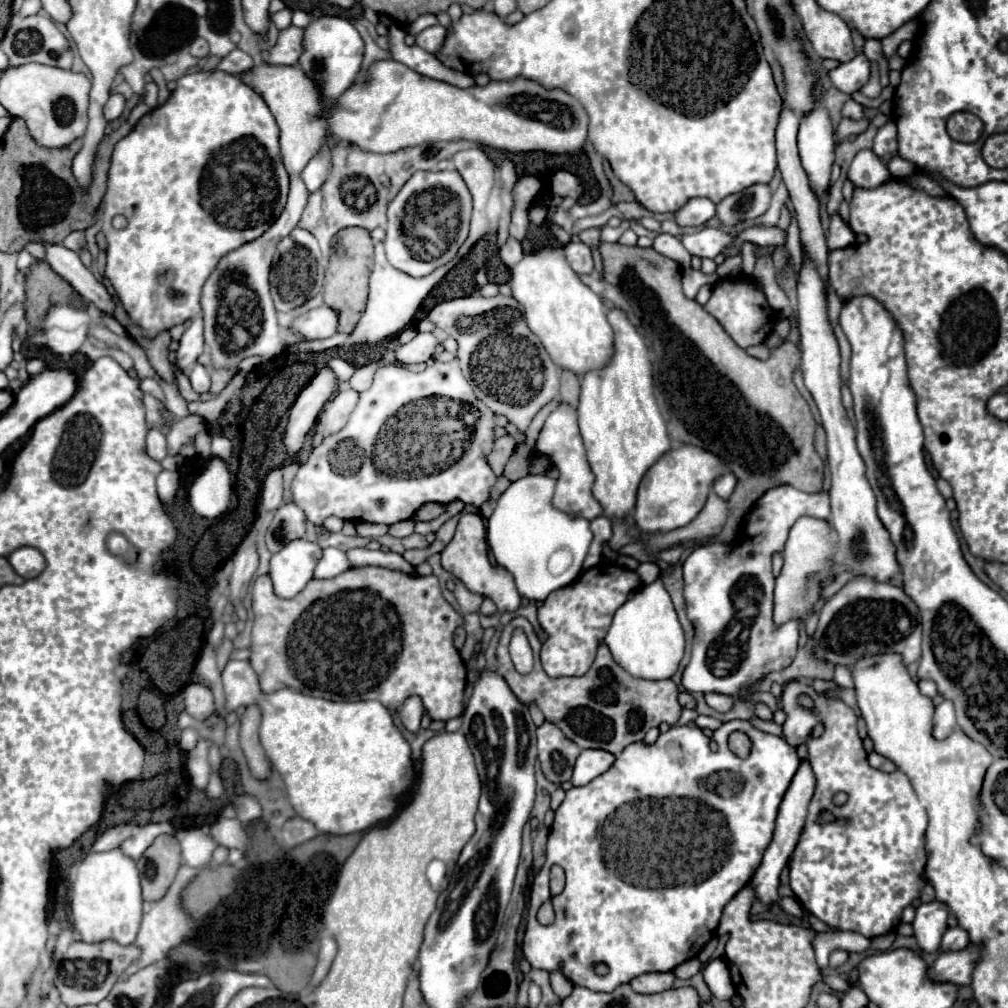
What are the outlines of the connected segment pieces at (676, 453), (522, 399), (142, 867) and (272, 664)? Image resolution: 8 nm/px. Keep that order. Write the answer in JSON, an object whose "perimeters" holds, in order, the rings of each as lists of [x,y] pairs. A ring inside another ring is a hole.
{"perimeters":[[[[683,444],[677,450],[665,452],[643,476],[637,502],[633,508],[633,520],[643,532],[671,532],[689,524],[703,508],[713,480],[721,474],[721,460],[697,446]]],[[[501,294],[493,298],[455,298],[437,304],[427,318],[459,342],[457,358],[469,362],[461,364],[461,370],[473,386],[475,396],[495,414],[507,416],[521,432],[547,402],[559,396],[559,368],[553,364],[539,338],[527,328],[523,308],[515,298]]],[[[161,834],[137,860],[143,900],[161,900],[181,866],[181,848],[175,836]]],[[[377,566],[349,568],[331,580],[313,578],[305,590],[291,600],[277,598],[273,594],[271,578],[259,576],[253,584],[253,614],[255,626],[249,662],[259,676],[263,692],[293,688],[333,702],[379,700],[391,714],[397,714],[407,698],[419,696],[425,714],[433,720],[457,718],[465,710],[463,696],[467,686],[467,668],[453,646],[453,632],[463,624],[463,618],[443,598],[435,574],[411,576]],[[297,618],[301,618],[301,650],[289,650],[291,628]]]]}

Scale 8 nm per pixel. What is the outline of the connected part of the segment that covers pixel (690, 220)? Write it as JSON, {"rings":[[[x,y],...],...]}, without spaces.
{"rings":[[[693,198],[675,212],[675,222],[679,226],[703,226],[717,214],[715,208],[715,202],[711,202],[709,198]]]}

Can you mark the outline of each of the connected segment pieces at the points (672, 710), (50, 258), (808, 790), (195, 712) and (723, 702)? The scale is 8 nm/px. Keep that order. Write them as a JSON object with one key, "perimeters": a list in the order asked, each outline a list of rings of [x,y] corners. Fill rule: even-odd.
{"perimeters":[[[[525,618],[511,620],[505,626],[497,646],[497,664],[499,664],[497,672],[507,680],[507,684],[511,686],[511,690],[521,702],[531,704],[535,700],[541,712],[545,714],[545,720],[551,720],[553,724],[557,724],[563,730],[563,734],[569,740],[573,740],[579,748],[601,748],[611,754],[619,754],[625,746],[639,742],[649,728],[657,728],[661,724],[667,724],[667,726],[677,724],[683,708],[677,700],[679,690],[671,680],[641,680],[631,676],[613,660],[605,644],[599,646],[597,658],[585,676],[553,680],[541,668],[539,646],[541,642],[537,640],[531,624]],[[517,628],[521,628],[527,634],[527,640],[535,656],[535,668],[527,676],[521,676],[515,672],[507,650],[511,634]]],[[[47,244],[47,264],[65,278],[87,302],[95,304],[105,316],[113,316],[115,300],[107,288],[81,264],[79,256],[73,250],[67,250],[61,244]]],[[[803,760],[799,764],[799,770],[797,774],[793,776],[793,782],[789,786],[789,790],[785,792],[785,798],[779,806],[779,816],[777,816],[777,826],[775,826],[775,834],[773,834],[773,842],[769,844],[769,848],[765,850],[765,856],[763,856],[763,862],[761,866],[755,870],[753,878],[751,878],[751,886],[755,888],[755,896],[761,900],[761,902],[773,902],[773,904],[779,904],[787,914],[791,916],[797,916],[797,918],[803,918],[803,908],[799,902],[795,902],[795,898],[781,898],[777,894],[777,888],[779,888],[779,874],[783,870],[783,866],[789,862],[789,856],[793,852],[793,848],[797,846],[797,840],[799,840],[799,834],[801,834],[801,828],[805,824],[805,816],[807,816],[807,808],[809,808],[809,800],[813,798],[813,792],[815,792],[815,776],[813,776],[813,770],[811,770],[811,764],[809,760]]],[[[189,684],[183,690],[185,712],[189,712],[197,720],[207,720],[215,712],[213,692],[203,684]]],[[[711,692],[711,694],[705,694],[705,702],[707,702],[711,708],[715,708],[717,712],[727,712],[727,710],[733,706],[733,702],[735,702],[735,700],[733,700],[731,696]]]]}

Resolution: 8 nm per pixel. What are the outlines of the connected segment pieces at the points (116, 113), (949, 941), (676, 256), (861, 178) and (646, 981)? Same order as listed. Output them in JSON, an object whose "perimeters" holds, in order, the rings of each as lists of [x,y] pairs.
{"perimeters":[[[[111,94],[109,102],[103,108],[103,114],[105,114],[107,120],[115,120],[115,118],[121,116],[123,108],[125,108],[125,98],[121,94]]],[[[953,926],[945,930],[941,946],[943,950],[961,950],[967,946],[967,940],[969,940],[969,934],[961,926]]],[[[657,234],[655,242],[653,242],[653,248],[659,254],[663,254],[663,256],[675,260],[675,262],[679,262],[685,268],[691,266],[691,254],[685,250],[685,246],[681,244],[681,240],[675,238],[675,236],[671,236],[671,234]]],[[[861,150],[855,156],[855,160],[851,162],[847,178],[855,188],[871,190],[871,188],[877,188],[883,182],[887,182],[891,178],[891,174],[885,168],[885,164],[871,150]]],[[[651,972],[651,974],[641,974],[631,980],[631,988],[641,994],[657,994],[663,990],[671,990],[675,982],[673,972]]]]}

